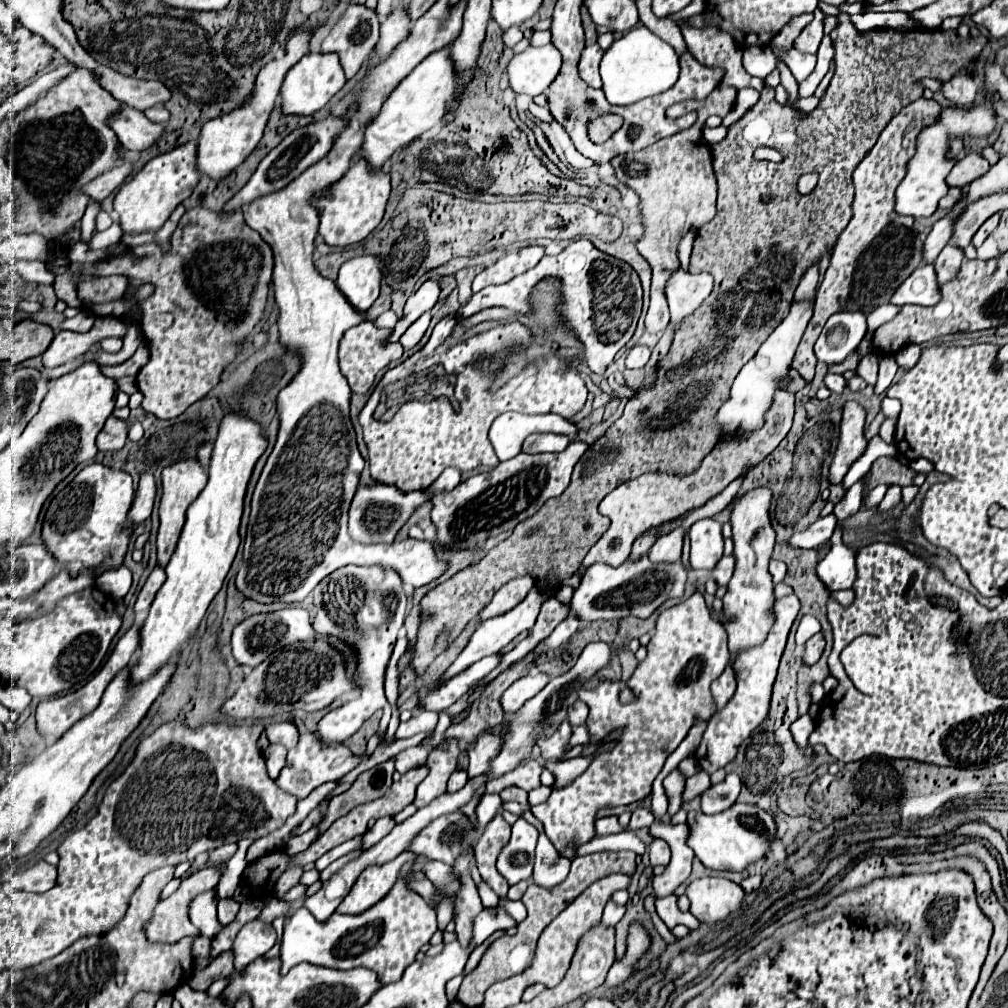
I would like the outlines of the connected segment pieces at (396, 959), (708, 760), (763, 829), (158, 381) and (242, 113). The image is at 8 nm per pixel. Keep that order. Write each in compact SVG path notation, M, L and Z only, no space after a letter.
M399 877L397 883L393 885L393 889L381 899L377 901L377 905L373 905L373 909L367 909L365 913L359 913L357 917L353 915L339 915L333 913L327 921L317 921L309 909L301 907L293 913L293 917L287 919L285 923L285 931L281 937L281 973L287 973L291 967L299 965L299 963L313 963L313 965L323 965L323 967L333 967L333 969L353 969L353 967L369 967L377 973L377 979L381 981L381 985L393 983L397 979L401 979L401 973L415 961L419 949L429 943L429 939L433 937L433 933L437 931L437 913L435 909L431 909L425 899L415 893L409 887L409 879L407 877Z
M789 595L789 597L777 599L773 609L775 609L775 625L769 631L767 641L759 647L739 653L739 657L735 661L735 671L737 671L737 681L739 681L737 691L735 691L733 699L727 703L727 707L711 717L707 731L703 733L701 745L695 751L695 759L697 759L699 767L707 773L715 773L717 769L731 763L739 751L739 745L753 733L753 729L757 729L757 725L761 725L761 721L765 721L765 717L769 717L773 681L777 677L779 659L783 655L787 635L789 635L791 625L801 609L801 603L797 601L797 595Z
M735 803L727 811L717 815L697 815L697 823L691 825L689 847L701 859L707 869L713 871L745 871L749 865L761 861L769 851L777 835L777 823L773 813L759 809L757 805Z
M203 207L187 211L179 227L171 237L171 251L163 255L161 247L155 243L135 247L131 251L133 257L109 257L99 263L73 263L71 275L75 271L83 273L97 273L97 275L113 275L121 273L131 279L131 283L155 283L155 291L149 299L139 303L141 309L141 329L143 337L151 345L151 359L137 375L137 387L145 395L143 409L155 413L159 419L171 419L181 415L191 403L205 397L219 381L229 363L235 361L243 341L253 331L253 327L261 321L269 283L273 279L273 249L259 237L257 231L245 225L243 213L235 211L233 215L215 213Z
M299 31L295 33L289 43L287 43L287 53L283 59L275 59L269 61L257 75L257 83L255 83L255 91L253 97L249 101L245 101L243 107L239 107L233 113L221 115L217 119L211 119L205 123L205 127L201 129L199 135L199 145L197 145L197 171L201 177L209 177L213 181L225 179L227 175L231 175L233 169L237 169L247 157L249 153L257 147L259 139L263 137L267 119L275 107L275 99L281 91L281 79L285 77L285 73L305 55L309 53L309 41L311 41L311 33Z

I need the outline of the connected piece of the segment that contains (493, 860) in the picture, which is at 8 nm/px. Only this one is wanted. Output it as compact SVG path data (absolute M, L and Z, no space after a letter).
M499 813L493 821L489 821L489 825L485 827L485 831L475 847L477 869L483 877L483 881L499 897L505 897L505 893L509 891L509 883L505 883L505 877L501 877L501 873L497 871L497 857L499 857L499 851L505 845L505 841L509 841L509 833L511 833L511 825Z

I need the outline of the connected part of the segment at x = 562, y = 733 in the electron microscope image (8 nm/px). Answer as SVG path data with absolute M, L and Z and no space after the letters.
M563 721L549 739L543 737L543 733L541 733L537 745L541 747L541 753L543 753L545 759L557 761L557 759L561 759L563 755L567 755L569 739L571 739L571 725L569 725L569 721Z

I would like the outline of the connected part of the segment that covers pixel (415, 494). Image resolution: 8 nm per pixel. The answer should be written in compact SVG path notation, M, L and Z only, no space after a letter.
M445 469L433 485L427 489L417 489L411 493L399 491L397 487L385 485L383 481L373 481L371 485L359 483L357 493L349 507L349 535L353 539L395 539L399 529L409 521L415 509L423 503L429 503L437 493L447 493L453 489L453 481L461 481L461 473L457 469Z

